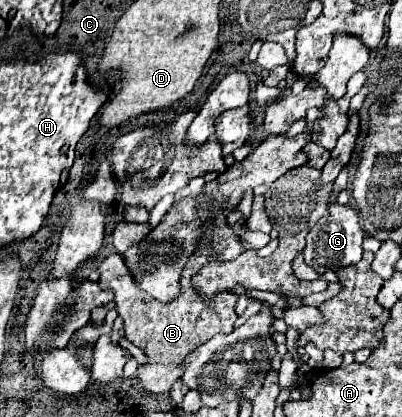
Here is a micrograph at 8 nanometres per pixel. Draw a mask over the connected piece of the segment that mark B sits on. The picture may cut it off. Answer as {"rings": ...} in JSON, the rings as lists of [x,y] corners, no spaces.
{"rings":[[[210,210],[212,218],[208,222],[206,228],[206,234],[196,242],[196,250],[194,254],[188,258],[184,270],[182,270],[182,276],[180,276],[180,286],[182,286],[182,292],[178,298],[170,300],[170,302],[158,302],[154,300],[152,296],[144,294],[144,290],[140,290],[140,284],[136,282],[136,278],[132,278],[130,274],[130,268],[124,260],[122,254],[110,254],[100,266],[100,286],[106,290],[106,288],[112,288],[114,290],[114,302],[118,306],[118,314],[124,318],[124,332],[126,332],[126,338],[132,342],[132,344],[138,344],[142,346],[144,354],[148,356],[150,362],[146,364],[140,364],[142,370],[138,374],[142,387],[148,392],[159,395],[168,392],[173,384],[180,379],[180,362],[184,360],[184,356],[204,344],[208,338],[224,332],[232,332],[234,330],[234,322],[238,318],[238,314],[234,312],[234,306],[238,302],[238,294],[234,292],[222,292],[216,296],[216,302],[214,302],[214,308],[208,310],[200,298],[196,298],[196,290],[192,290],[192,270],[196,270],[196,266],[200,266],[200,262],[206,262],[206,252],[204,248],[208,244],[216,244],[216,254],[218,258],[226,258],[226,260],[234,260],[238,258],[240,254],[246,252],[242,240],[234,234],[234,230],[228,226],[226,222],[226,214],[224,210]]]}

